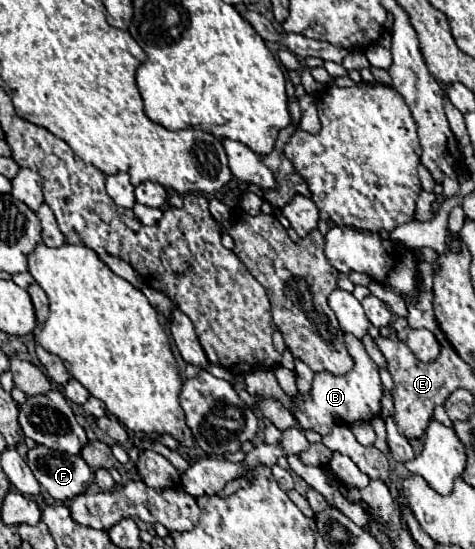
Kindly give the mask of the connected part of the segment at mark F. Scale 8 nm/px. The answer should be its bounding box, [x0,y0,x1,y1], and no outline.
[27,446,93,500]

